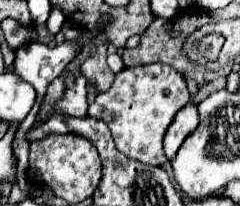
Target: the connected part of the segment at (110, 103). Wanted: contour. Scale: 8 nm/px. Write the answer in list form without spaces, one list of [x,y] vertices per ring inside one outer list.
[[[149,63],[139,67],[127,67],[115,75],[115,81],[107,93],[101,93],[89,105],[89,117],[97,117],[107,123],[115,147],[127,157],[147,163],[165,165],[163,135],[171,125],[181,105],[189,103],[189,91],[181,73],[163,63]]]

